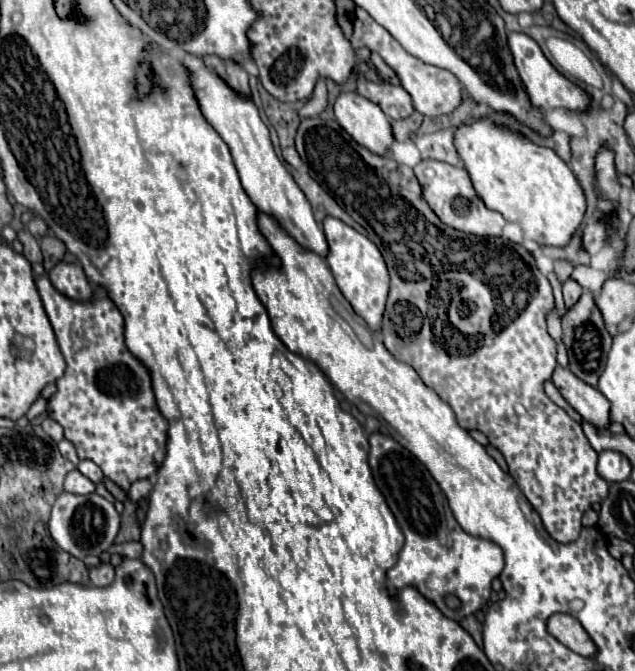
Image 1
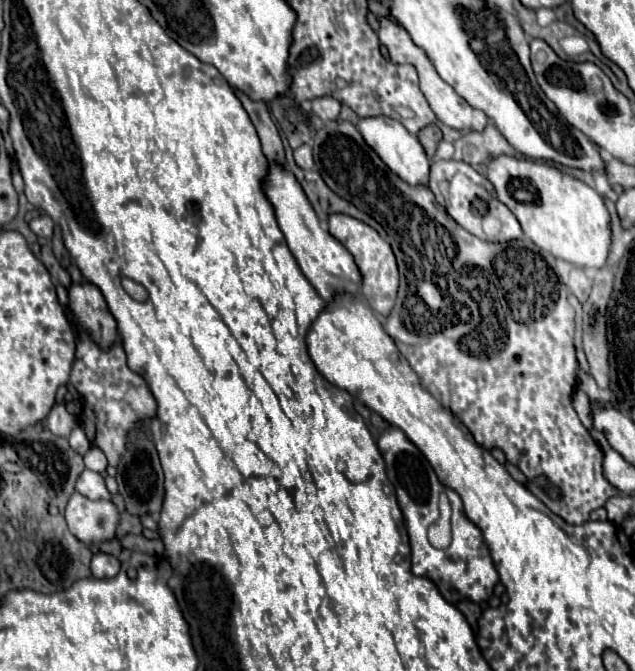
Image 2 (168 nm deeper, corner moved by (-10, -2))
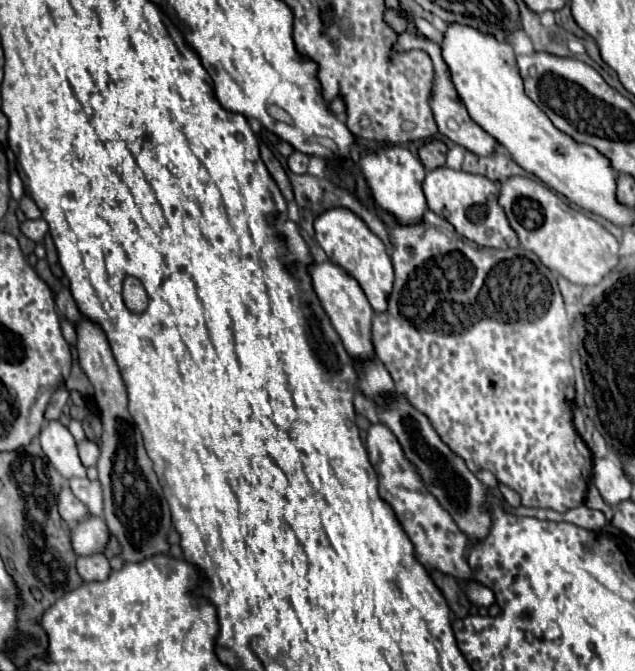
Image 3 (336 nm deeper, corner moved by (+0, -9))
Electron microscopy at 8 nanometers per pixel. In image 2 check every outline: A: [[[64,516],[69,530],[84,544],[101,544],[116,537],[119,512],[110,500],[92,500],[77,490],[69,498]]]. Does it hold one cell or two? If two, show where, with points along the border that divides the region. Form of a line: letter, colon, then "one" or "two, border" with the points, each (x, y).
A: one

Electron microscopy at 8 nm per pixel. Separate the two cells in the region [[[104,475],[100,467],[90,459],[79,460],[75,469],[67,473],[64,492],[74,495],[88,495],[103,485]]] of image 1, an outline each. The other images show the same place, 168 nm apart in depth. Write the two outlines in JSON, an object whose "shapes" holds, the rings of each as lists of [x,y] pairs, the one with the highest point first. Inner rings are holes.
{"shapes":[[[[90,459],[79,460],[79,463],[76,465],[78,471],[85,477],[89,478],[97,488],[103,485],[104,475],[101,472],[100,467],[93,463]]],[[[77,468],[67,473],[64,481],[64,492],[74,493],[74,495],[88,495],[98,491],[97,486],[85,475],[81,474]]]]}

